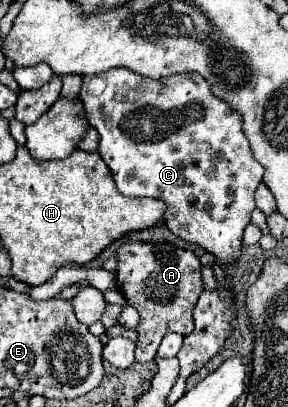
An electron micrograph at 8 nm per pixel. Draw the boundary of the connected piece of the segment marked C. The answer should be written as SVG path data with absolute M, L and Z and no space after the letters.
M108 69L104 73L84 75L80 99L86 107L90 125L100 135L98 153L108 165L118 191L122 195L164 201L164 225L174 235L204 247L222 263L234 263L240 257L244 227L250 223L250 213L256 207L254 191L264 175L242 131L242 115L224 99L216 99L206 79L198 73L170 75L156 81L140 77L134 71Z

